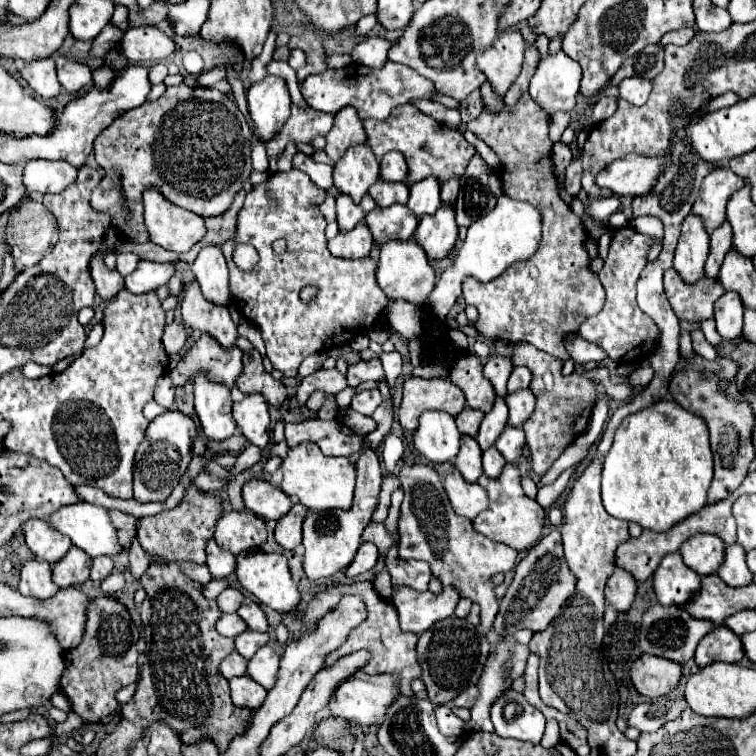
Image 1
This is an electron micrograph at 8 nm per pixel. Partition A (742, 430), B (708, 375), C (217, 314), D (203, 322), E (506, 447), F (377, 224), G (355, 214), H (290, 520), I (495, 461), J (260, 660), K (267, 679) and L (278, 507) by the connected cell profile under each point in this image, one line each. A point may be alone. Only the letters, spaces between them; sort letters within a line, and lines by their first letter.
A B
C D
E
F
G
H
I
J K
L

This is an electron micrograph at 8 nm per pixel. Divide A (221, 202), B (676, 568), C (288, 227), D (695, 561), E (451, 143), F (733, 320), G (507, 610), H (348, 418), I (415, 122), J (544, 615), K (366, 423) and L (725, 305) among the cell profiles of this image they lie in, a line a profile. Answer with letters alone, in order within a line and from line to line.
A
B
C
D
E I
F L
G J
H K

